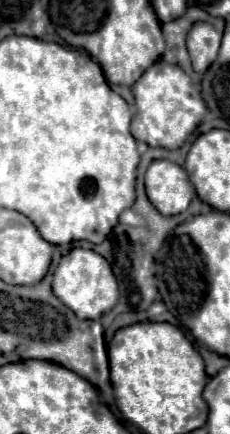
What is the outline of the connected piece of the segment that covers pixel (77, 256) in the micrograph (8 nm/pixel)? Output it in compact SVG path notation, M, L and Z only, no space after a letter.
M72 249L60 259L60 265L54 271L52 289L54 295L66 307L70 307L78 319L100 319L118 301L118 283L110 263L90 249Z

